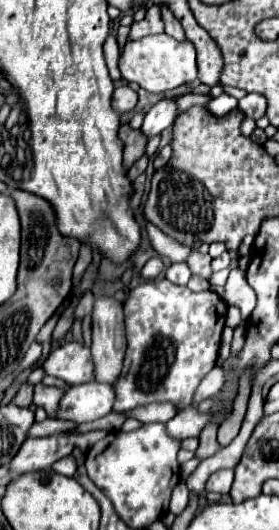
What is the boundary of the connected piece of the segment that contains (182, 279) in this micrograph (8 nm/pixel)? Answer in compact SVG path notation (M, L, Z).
M173 263L167 271L165 271L165 277L171 281L171 283L177 283L177 285L187 285L189 277L191 277L191 271L185 263Z

